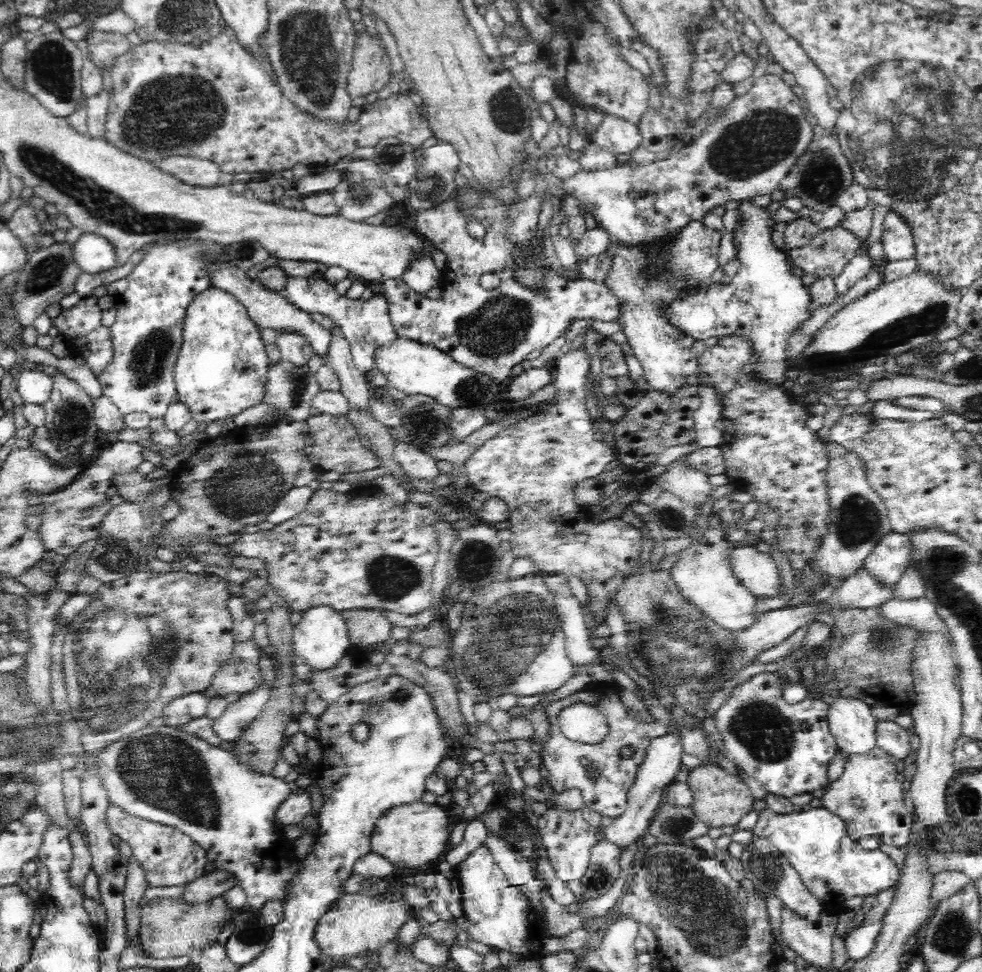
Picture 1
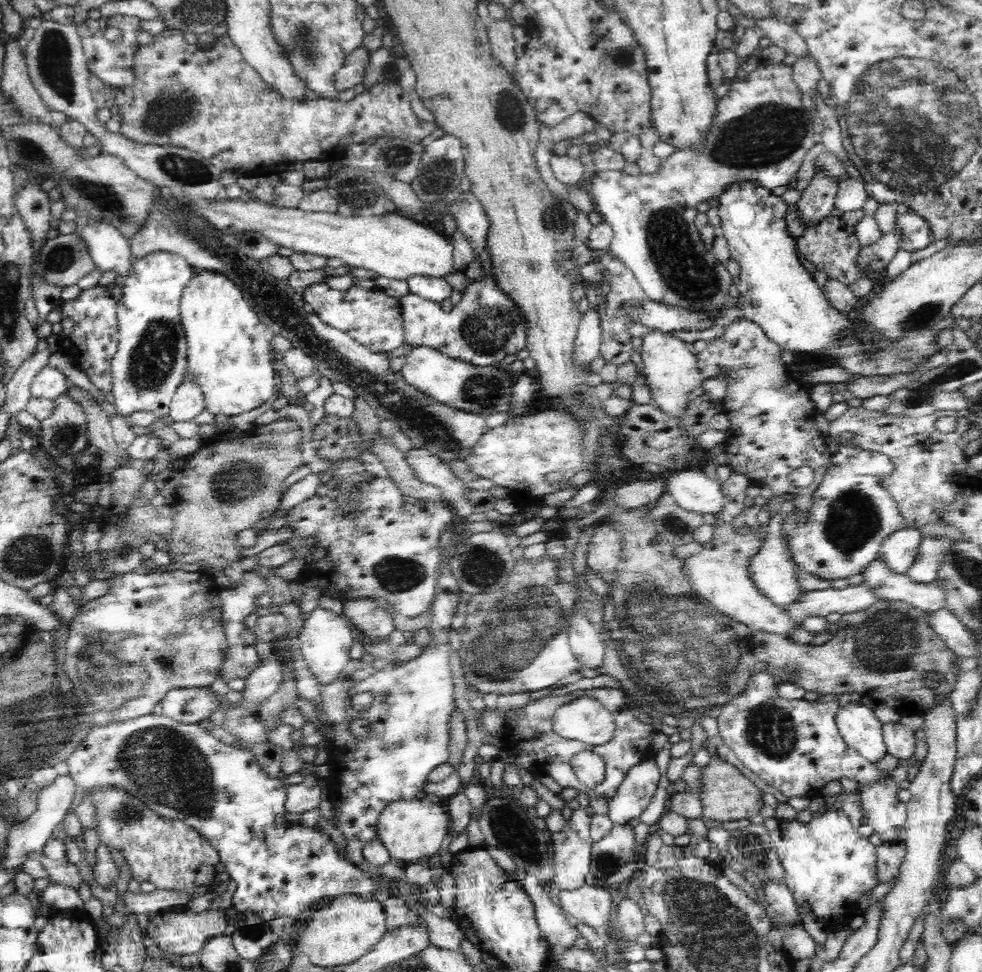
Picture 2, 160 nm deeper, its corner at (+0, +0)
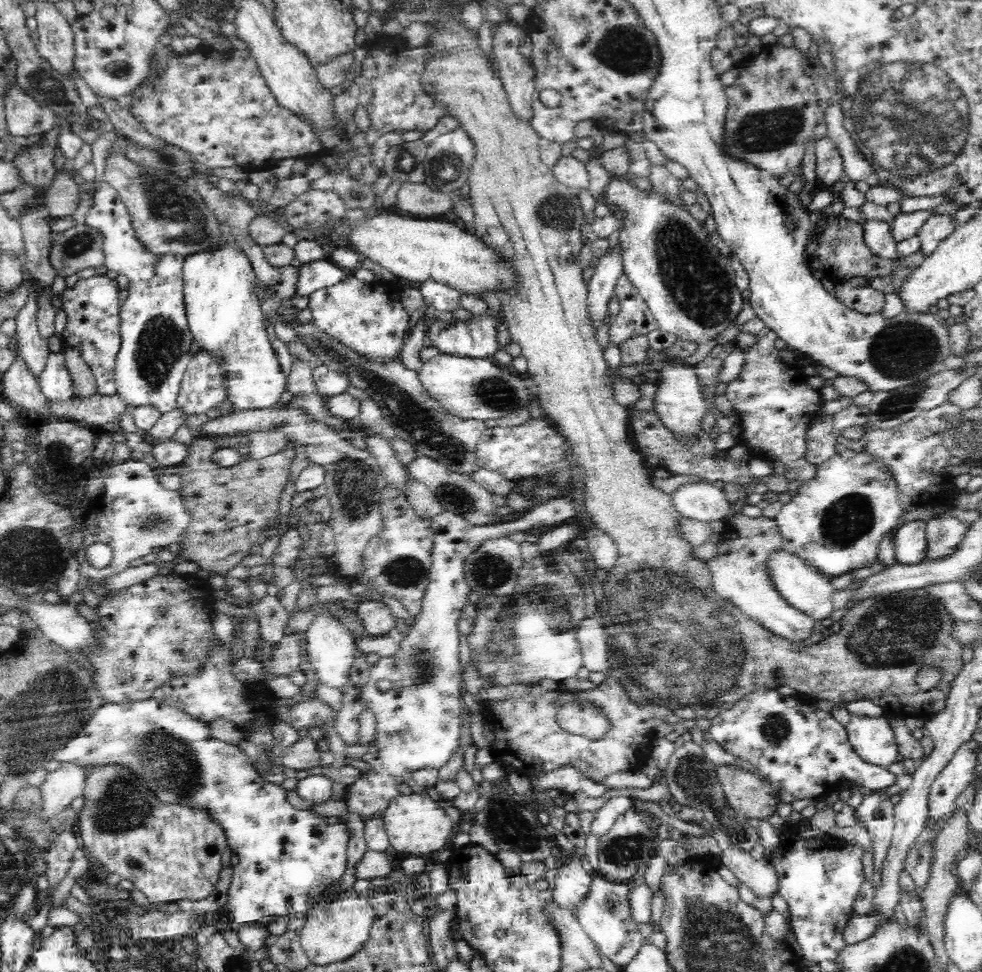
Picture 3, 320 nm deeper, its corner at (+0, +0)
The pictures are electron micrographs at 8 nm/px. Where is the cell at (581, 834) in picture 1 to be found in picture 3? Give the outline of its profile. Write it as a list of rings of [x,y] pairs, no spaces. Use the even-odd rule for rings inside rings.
[[[572,856],[560,866],[560,872],[554,878],[553,901],[574,913],[576,904],[586,898],[592,882],[592,876],[582,868],[580,856]]]

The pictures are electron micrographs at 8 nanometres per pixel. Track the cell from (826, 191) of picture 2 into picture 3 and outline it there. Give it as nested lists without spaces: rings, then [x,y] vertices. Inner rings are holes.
[[[824,135],[815,145],[817,190],[830,190],[840,179],[846,179],[843,158],[834,141]]]

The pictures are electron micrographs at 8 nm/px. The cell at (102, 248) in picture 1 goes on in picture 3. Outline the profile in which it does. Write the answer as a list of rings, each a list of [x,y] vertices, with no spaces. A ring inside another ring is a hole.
[[[102,181],[102,186],[96,188],[93,205],[85,218],[86,226],[101,234],[103,240],[103,255],[108,270],[126,275],[130,282],[145,283],[154,276],[154,268],[160,256],[149,252],[144,244],[136,237],[130,213],[120,198],[118,191],[108,182]]]

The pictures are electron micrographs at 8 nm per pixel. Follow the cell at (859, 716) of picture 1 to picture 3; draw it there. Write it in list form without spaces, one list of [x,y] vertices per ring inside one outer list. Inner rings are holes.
[[[852,713],[850,723],[845,728],[847,729],[849,743],[853,747],[853,750],[866,763],[872,764],[874,767],[888,769],[891,764],[897,762],[900,755],[896,743],[896,736],[887,717],[874,718],[862,716],[860,713]]]

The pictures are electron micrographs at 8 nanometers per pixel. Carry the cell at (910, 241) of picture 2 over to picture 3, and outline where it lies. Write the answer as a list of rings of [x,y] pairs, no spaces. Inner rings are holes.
[[[934,214],[929,216],[920,227],[920,230],[917,230],[921,251],[924,255],[934,253],[940,242],[954,232],[955,227],[952,215]]]

